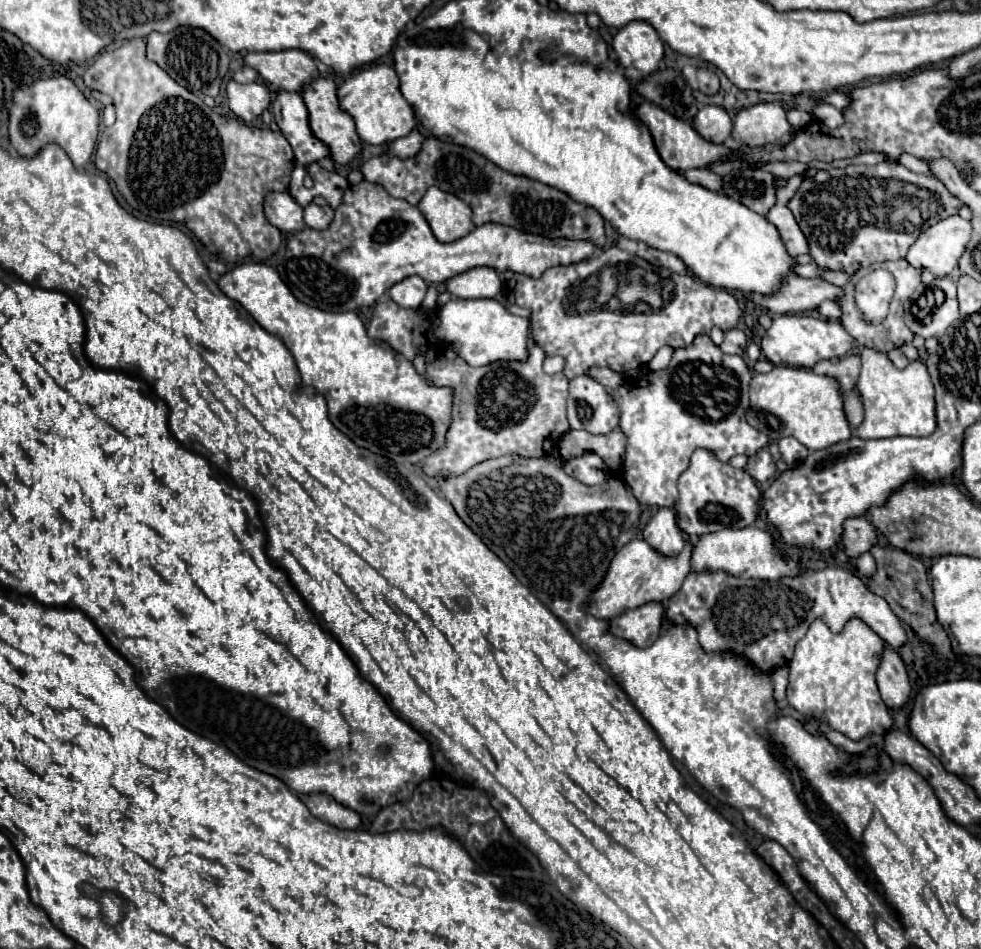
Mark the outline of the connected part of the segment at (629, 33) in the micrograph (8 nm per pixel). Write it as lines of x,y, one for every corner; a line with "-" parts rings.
635,20
621,28
613,38
613,50
621,66
633,66
643,74
655,72
663,58
661,38
655,28
643,20

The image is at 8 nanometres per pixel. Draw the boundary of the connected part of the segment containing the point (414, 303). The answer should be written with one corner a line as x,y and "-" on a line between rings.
409,276
401,282
397,282
389,290
389,294
403,308
419,308
425,294
427,294
427,284
421,276

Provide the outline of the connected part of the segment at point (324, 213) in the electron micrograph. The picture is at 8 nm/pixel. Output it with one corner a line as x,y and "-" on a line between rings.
307,204
305,206
305,224
309,228
327,228
333,220
333,210
329,206
317,206
317,204

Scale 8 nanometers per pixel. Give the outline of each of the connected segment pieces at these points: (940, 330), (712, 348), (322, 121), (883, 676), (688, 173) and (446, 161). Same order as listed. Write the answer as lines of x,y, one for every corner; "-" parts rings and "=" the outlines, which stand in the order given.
937,278
933,280
933,286
939,286
943,292
945,292
945,304
941,308
935,308
929,316
925,318
917,318
913,316
911,312
911,304
907,304
907,310
905,310
905,322
907,326
923,336
923,338
929,338
929,336
943,336
945,330
957,320
959,316
959,304
957,304
957,294
955,294
955,282
951,278
=
699,336
689,348
675,350
669,366
659,372
649,372
643,378
627,380
613,396
621,406
621,430
629,436
625,454
625,482
633,496
645,506
673,506
677,500
677,478
689,466
691,454
699,448
713,452
721,462
737,454
753,456
759,448
769,444
763,432
747,424
745,414
749,408
749,380
751,372
741,356
729,356
715,346
709,336
=
315,78
313,82
305,84
301,90
301,98
309,110
309,128
313,132
313,136
317,136
317,140
321,140
329,152
331,152
331,160
337,164
347,164
349,160
353,160
359,152
361,152
361,138
355,132
355,124
353,118
343,112
337,104
337,94
335,94
335,82
329,78
=
885,646
879,670
877,670
877,686
883,702
889,708
901,708
911,694
907,670
903,666
901,656
891,646
=
691,168
691,170
685,170
681,172
689,182
693,184
699,184
707,190
721,190
721,176
713,174
711,170
707,168
=
433,136
425,140
421,152
415,158
401,160
379,154
367,160
361,166
361,172
367,182
381,184
393,198
409,200
409,204
417,204
429,186
451,192
471,206
475,226
485,222
501,222
517,230
541,234
547,238
585,238
593,240
599,248
605,246
605,218
595,208
575,202
571,196
557,188
527,176
505,172
471,148
443,142

